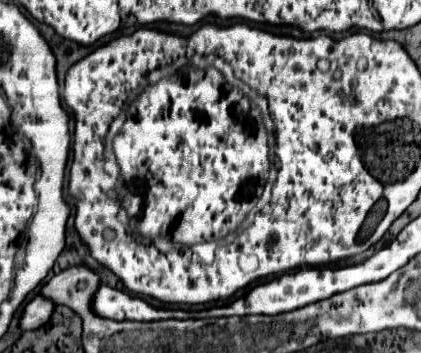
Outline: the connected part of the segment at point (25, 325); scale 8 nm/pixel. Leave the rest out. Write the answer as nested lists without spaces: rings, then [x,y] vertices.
[[[37,294],[37,296],[25,306],[25,312],[23,312],[21,322],[19,322],[21,330],[35,330],[35,328],[43,326],[43,324],[51,318],[53,310],[55,310],[55,304],[53,304],[49,298],[45,298],[43,294]]]

